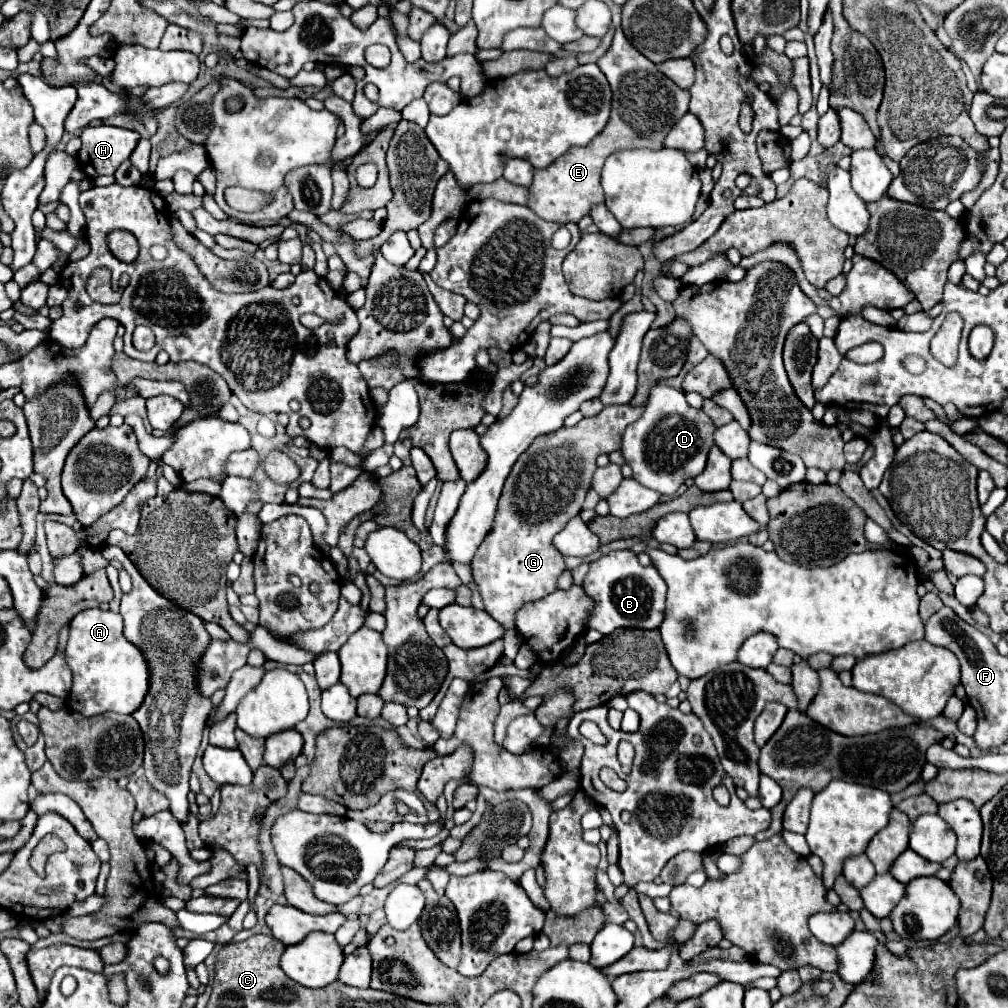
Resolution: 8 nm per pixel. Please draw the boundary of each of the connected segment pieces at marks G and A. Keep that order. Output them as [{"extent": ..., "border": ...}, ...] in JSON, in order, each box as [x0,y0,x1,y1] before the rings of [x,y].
[{"extent":[470,406,642,630],"border":[[[608,406],[598,416],[582,418],[572,428],[564,426],[552,434],[538,436],[512,466],[498,502],[494,528],[470,562],[484,610],[506,630],[514,628],[514,614],[518,608],[556,590],[556,580],[566,566],[552,538],[570,518],[580,514],[596,470],[596,456],[618,450],[622,430],[640,414],[642,406]]]},{"extent":[64,610,150,716],"border":[[[82,610],[72,620],[70,640],[64,650],[66,662],[74,672],[74,684],[66,698],[70,710],[82,716],[96,716],[108,710],[134,714],[142,706],[142,698],[146,698],[146,690],[150,688],[150,668],[146,666],[146,658],[142,658],[142,650],[128,642],[122,633],[122,616],[110,610]]]}]

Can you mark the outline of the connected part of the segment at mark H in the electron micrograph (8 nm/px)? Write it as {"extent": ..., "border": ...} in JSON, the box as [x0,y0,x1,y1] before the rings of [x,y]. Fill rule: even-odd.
{"extent":[78,126,140,178],"border":[[[86,126],[80,134],[82,148],[78,152],[78,164],[84,174],[96,178],[100,174],[114,174],[116,168],[128,160],[136,148],[140,134],[116,126]]]}

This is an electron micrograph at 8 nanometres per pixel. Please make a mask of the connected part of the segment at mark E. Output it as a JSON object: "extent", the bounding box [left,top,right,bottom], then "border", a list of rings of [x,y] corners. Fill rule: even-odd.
{"extent":[528,26,688,224],"border":[[[620,26],[614,32],[612,46],[598,60],[598,66],[606,74],[612,88],[610,120],[602,134],[598,134],[590,144],[580,148],[576,146],[574,150],[562,154],[562,158],[558,158],[558,162],[550,164],[548,168],[534,170],[534,182],[528,188],[528,206],[542,220],[566,224],[578,222],[580,218],[590,214],[590,208],[594,204],[604,202],[600,186],[600,170],[604,160],[618,150],[662,148],[662,142],[666,134],[672,130],[674,120],[682,118],[688,112],[688,90],[678,88],[670,78],[658,72],[656,64],[652,64],[646,56],[638,54],[638,50],[634,50],[634,46],[628,42]]]}

